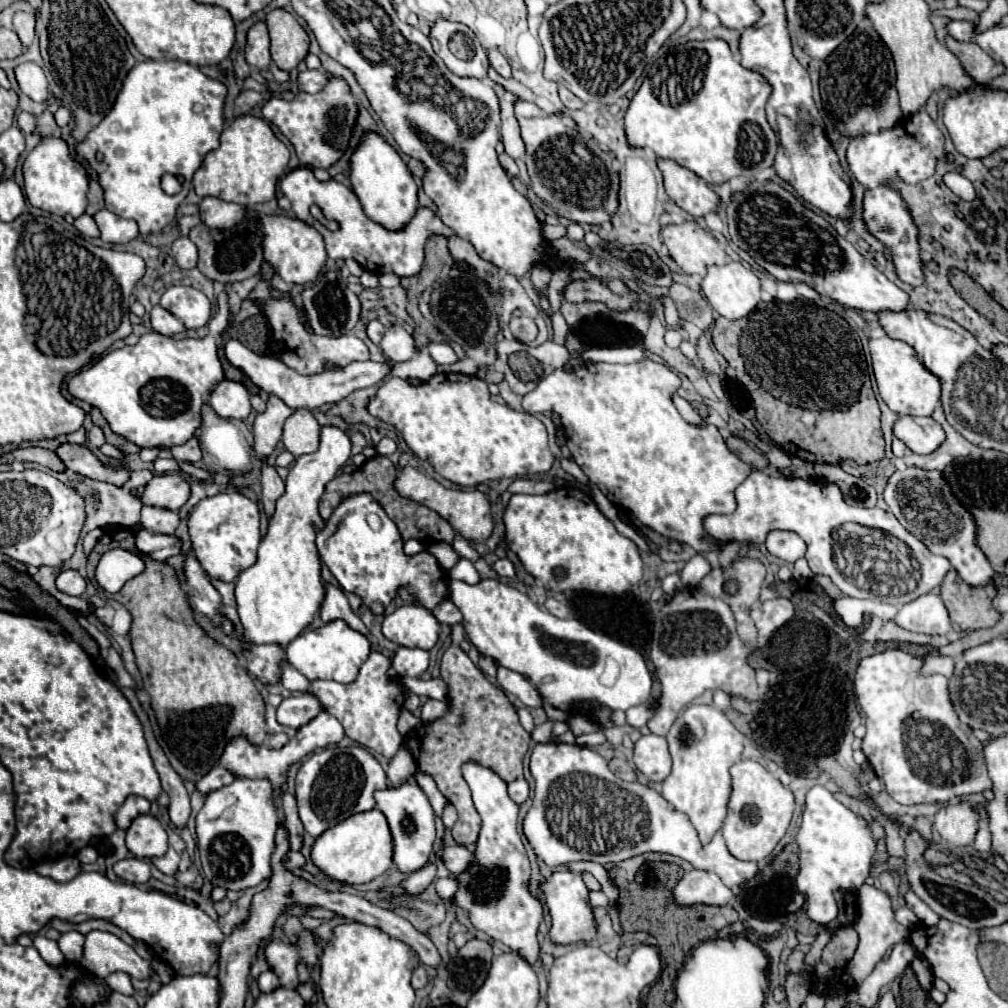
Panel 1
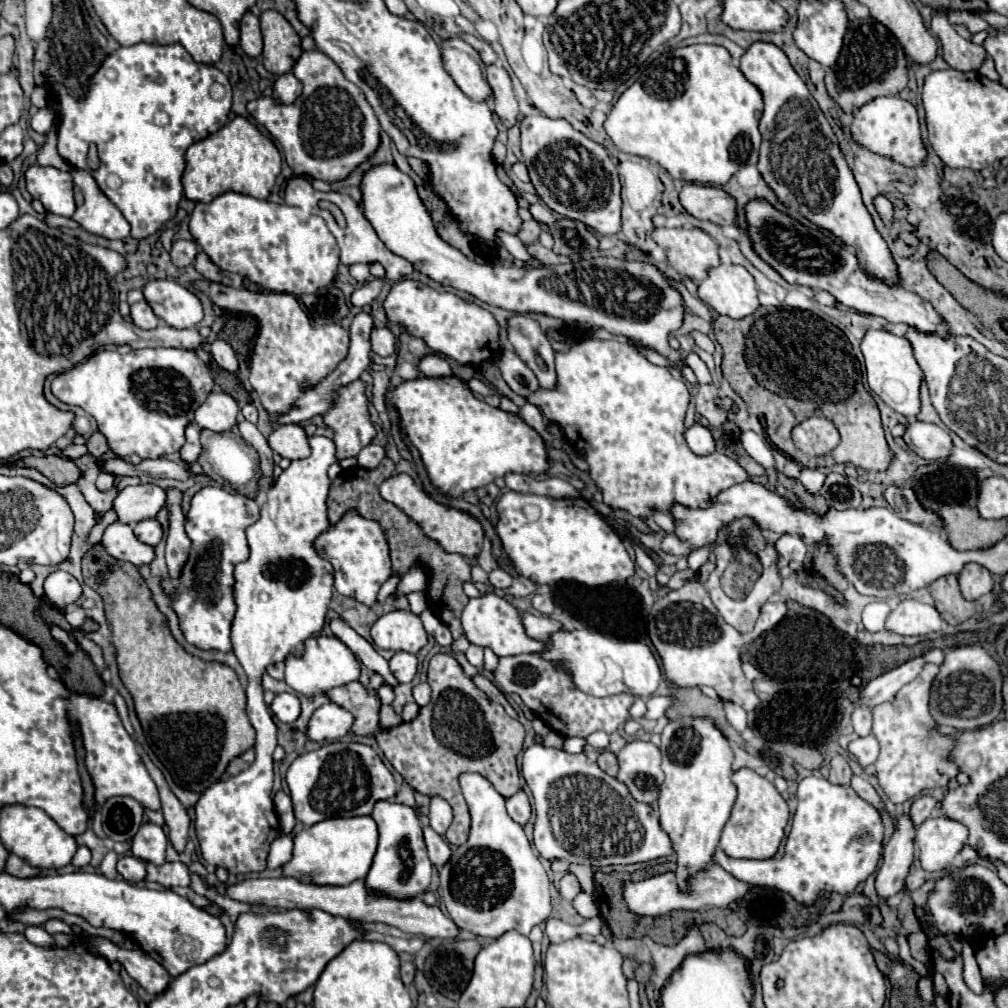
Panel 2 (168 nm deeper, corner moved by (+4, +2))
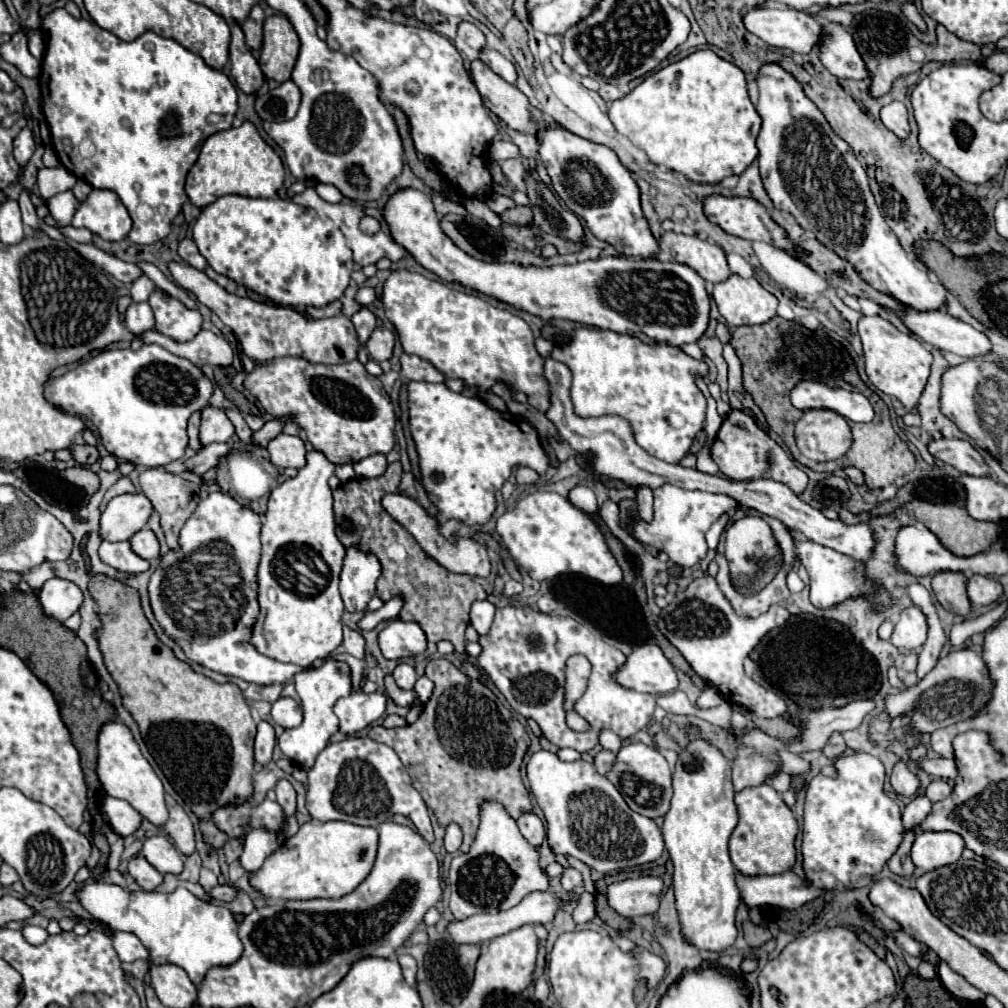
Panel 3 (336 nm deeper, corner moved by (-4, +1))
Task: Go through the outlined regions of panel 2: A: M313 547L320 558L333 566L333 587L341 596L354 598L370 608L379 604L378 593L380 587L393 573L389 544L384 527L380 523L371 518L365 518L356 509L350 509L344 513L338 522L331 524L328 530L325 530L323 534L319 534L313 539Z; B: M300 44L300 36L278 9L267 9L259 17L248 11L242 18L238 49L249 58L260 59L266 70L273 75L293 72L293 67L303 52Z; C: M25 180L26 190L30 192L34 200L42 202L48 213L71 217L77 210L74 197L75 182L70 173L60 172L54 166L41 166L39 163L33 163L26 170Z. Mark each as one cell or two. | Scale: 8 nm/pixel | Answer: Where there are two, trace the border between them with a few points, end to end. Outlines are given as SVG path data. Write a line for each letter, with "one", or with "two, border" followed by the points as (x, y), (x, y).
A: one
B: two, border (259, 17), (259, 28), (263, 43), (260, 58)
C: one

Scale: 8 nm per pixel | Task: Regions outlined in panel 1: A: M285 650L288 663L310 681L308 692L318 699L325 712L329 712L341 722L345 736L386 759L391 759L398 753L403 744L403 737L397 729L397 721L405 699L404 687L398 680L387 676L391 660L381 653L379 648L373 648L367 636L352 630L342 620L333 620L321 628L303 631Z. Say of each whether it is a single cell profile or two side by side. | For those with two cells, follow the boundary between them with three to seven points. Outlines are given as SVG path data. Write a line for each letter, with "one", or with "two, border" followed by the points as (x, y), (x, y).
A: two, border (372, 647), (352, 681), (342, 683), (333, 679), (316, 679), (310, 683)

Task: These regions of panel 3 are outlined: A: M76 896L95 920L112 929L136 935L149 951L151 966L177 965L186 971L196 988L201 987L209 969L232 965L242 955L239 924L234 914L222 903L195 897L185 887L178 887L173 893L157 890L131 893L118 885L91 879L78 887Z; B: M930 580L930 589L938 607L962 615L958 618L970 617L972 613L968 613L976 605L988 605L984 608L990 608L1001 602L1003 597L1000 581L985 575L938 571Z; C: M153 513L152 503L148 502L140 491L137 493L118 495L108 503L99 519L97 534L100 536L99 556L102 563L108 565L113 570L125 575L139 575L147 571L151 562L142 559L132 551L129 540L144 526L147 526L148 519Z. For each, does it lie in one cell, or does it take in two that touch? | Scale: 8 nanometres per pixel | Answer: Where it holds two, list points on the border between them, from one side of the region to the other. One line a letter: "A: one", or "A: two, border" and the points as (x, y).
A: one
B: two, border (968, 575), (966, 593), (972, 608)
C: two, border (128, 541), (114, 541), (101, 542)

